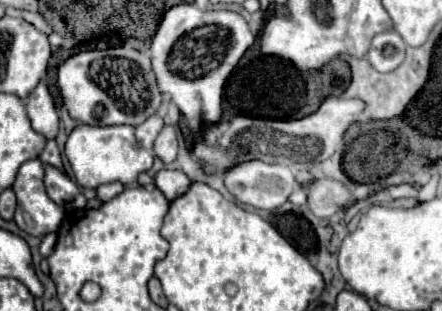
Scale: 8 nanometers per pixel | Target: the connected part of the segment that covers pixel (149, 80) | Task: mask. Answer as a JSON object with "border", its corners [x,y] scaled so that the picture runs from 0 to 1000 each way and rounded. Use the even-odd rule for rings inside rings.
{"border":[[[290,148],[195,161],[158,180],[131,215],[129,277],[158,379],[204,405],[312,405],[339,379],[367,328],[339,186]]]}

